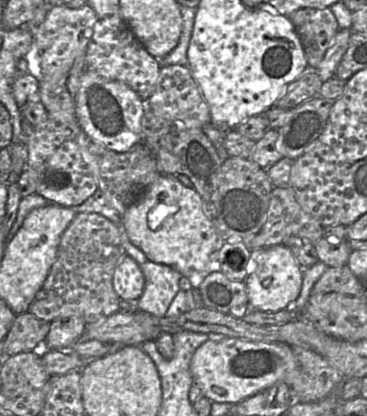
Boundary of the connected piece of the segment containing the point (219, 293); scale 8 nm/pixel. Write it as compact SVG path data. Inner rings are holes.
M222 272L207 275L199 287L205 308L242 318L251 310L245 281L229 280Z

